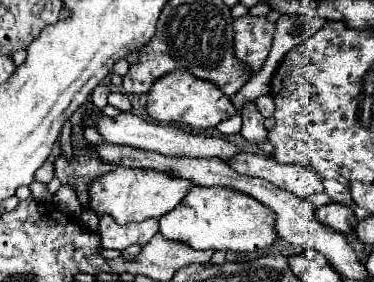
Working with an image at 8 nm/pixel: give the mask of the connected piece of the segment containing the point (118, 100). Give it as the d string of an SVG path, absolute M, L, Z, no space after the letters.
M111 91L109 93L109 105L121 109L121 111L129 111L131 109L131 103L129 103L129 97L121 91Z

